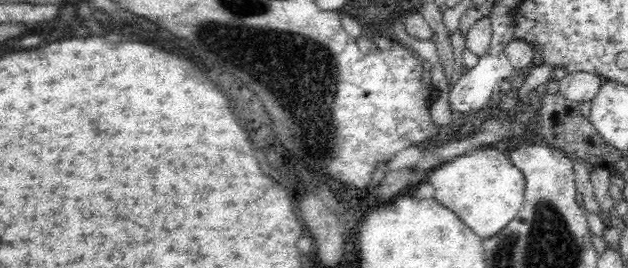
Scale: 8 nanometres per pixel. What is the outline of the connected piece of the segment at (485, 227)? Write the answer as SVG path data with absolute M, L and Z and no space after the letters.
M478 150L457 156L446 161L440 168L428 174L428 182L434 186L434 198L451 210L460 220L476 233L483 241L496 236L508 223L512 222L520 212L524 195L525 182L521 170L516 168L508 156L498 150Z

